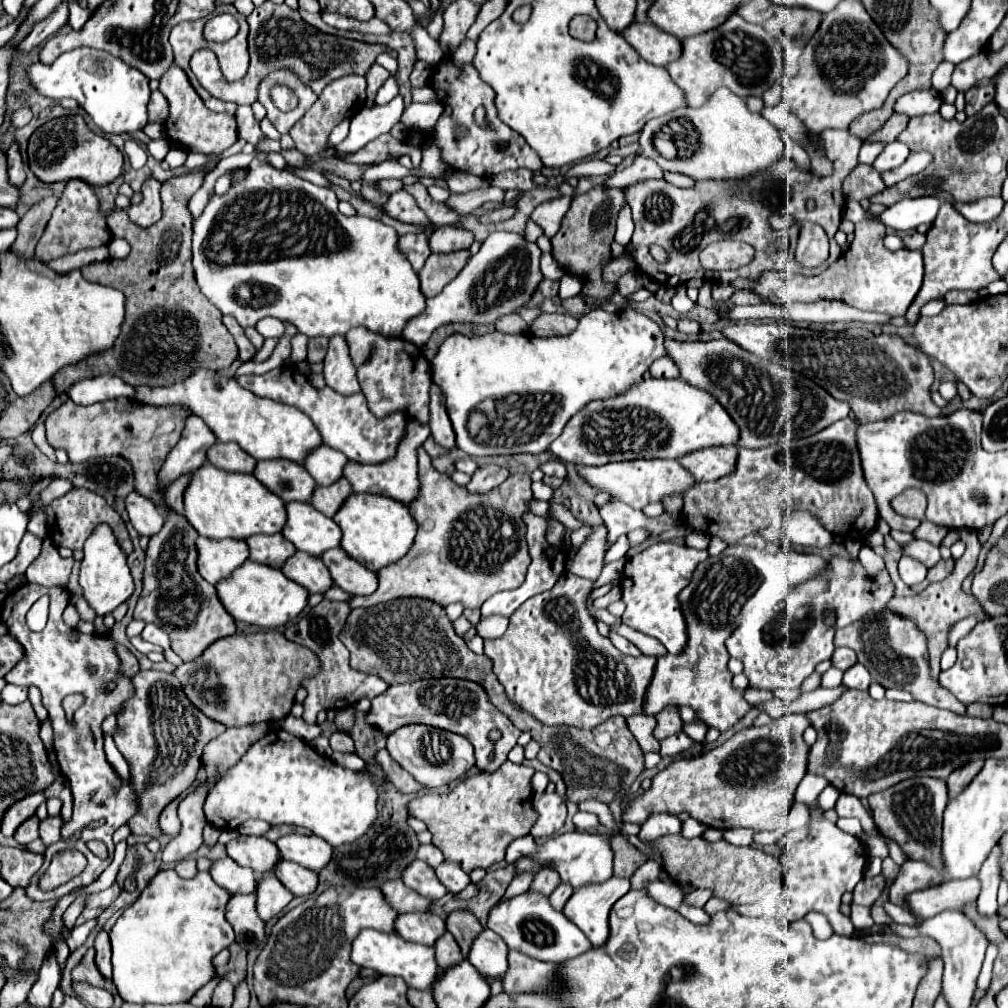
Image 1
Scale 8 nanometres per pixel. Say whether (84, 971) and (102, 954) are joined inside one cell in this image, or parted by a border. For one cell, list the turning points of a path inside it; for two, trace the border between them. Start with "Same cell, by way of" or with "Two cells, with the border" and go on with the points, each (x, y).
Two cells, with the border (93, 948), (95, 949), (96, 965), (98, 966), (100, 973), (102, 973), (102, 975), (106, 979), (112, 980)

